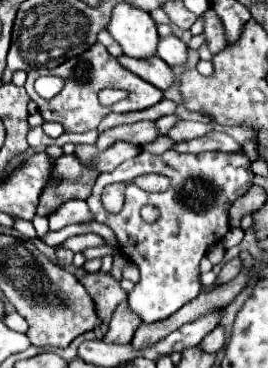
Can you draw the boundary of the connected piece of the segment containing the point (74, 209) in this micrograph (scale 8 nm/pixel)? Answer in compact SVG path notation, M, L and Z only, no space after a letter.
M68 200L52 216L48 216L48 220L50 230L62 230L66 224L92 222L92 212L84 200Z

